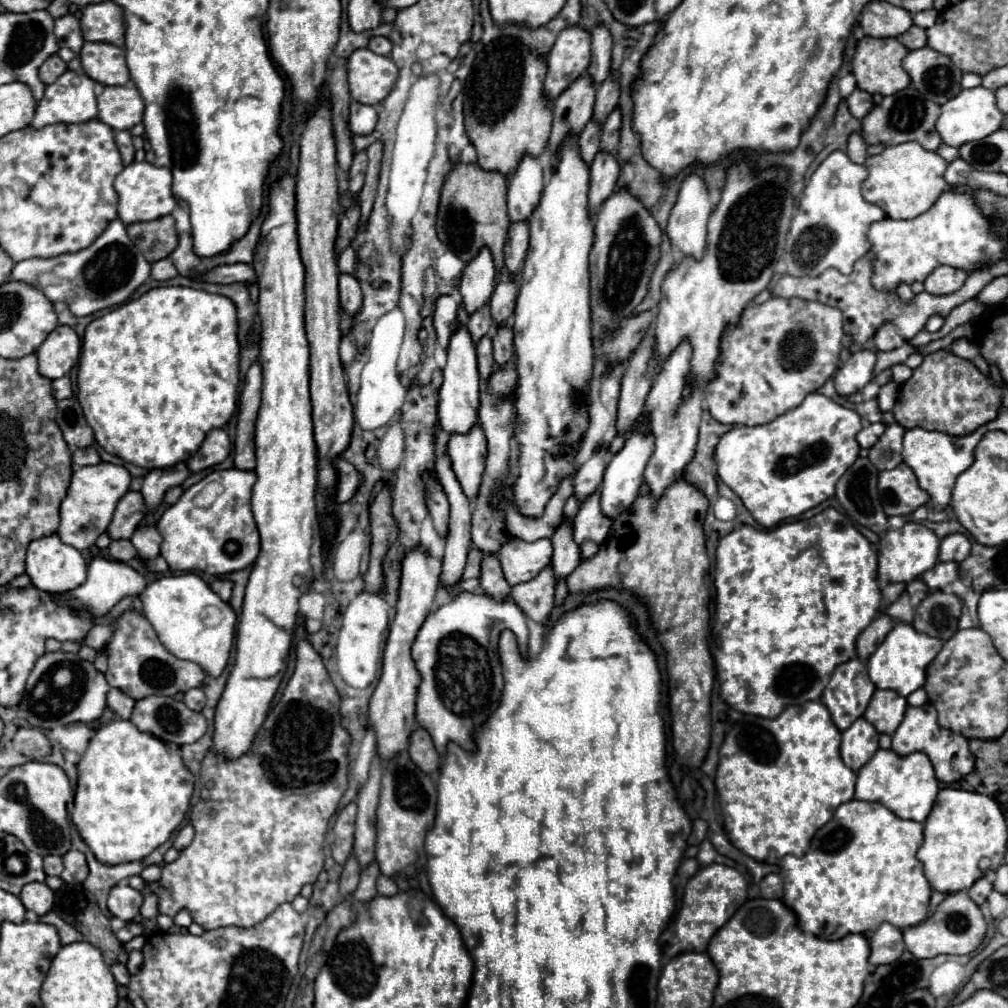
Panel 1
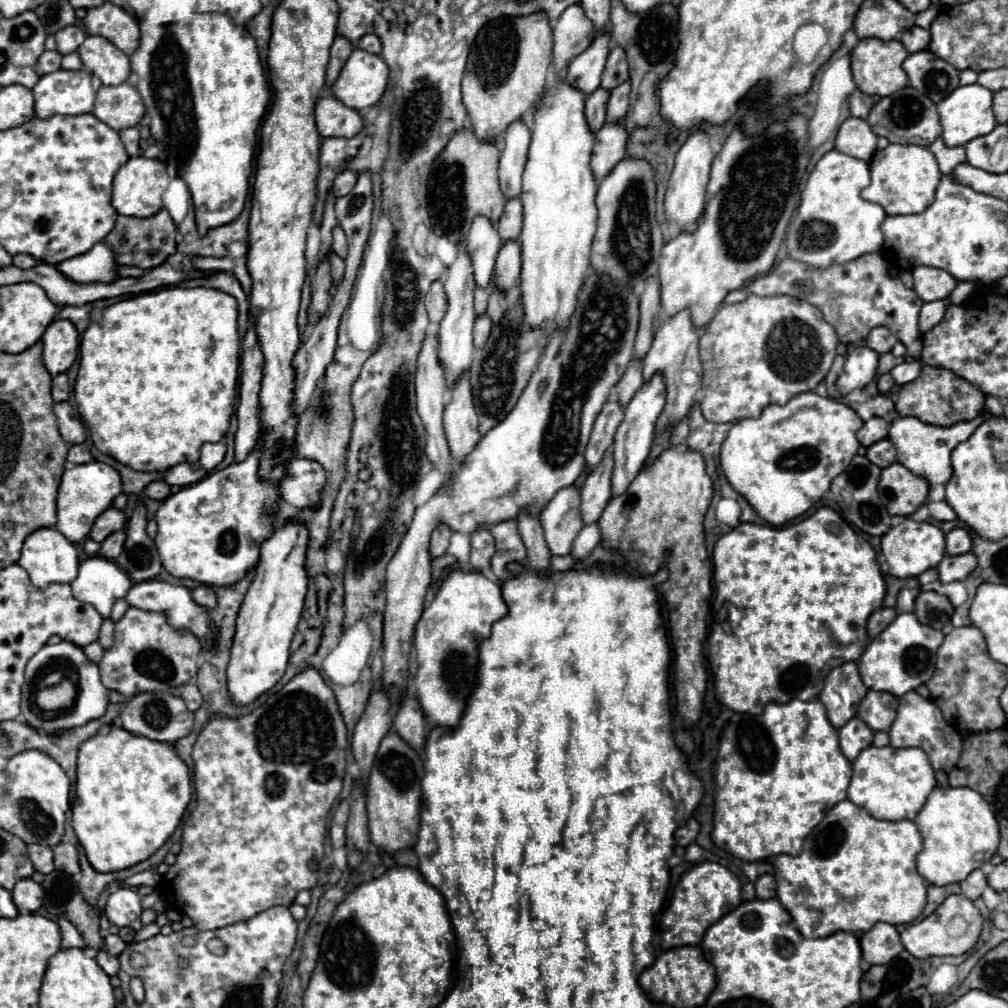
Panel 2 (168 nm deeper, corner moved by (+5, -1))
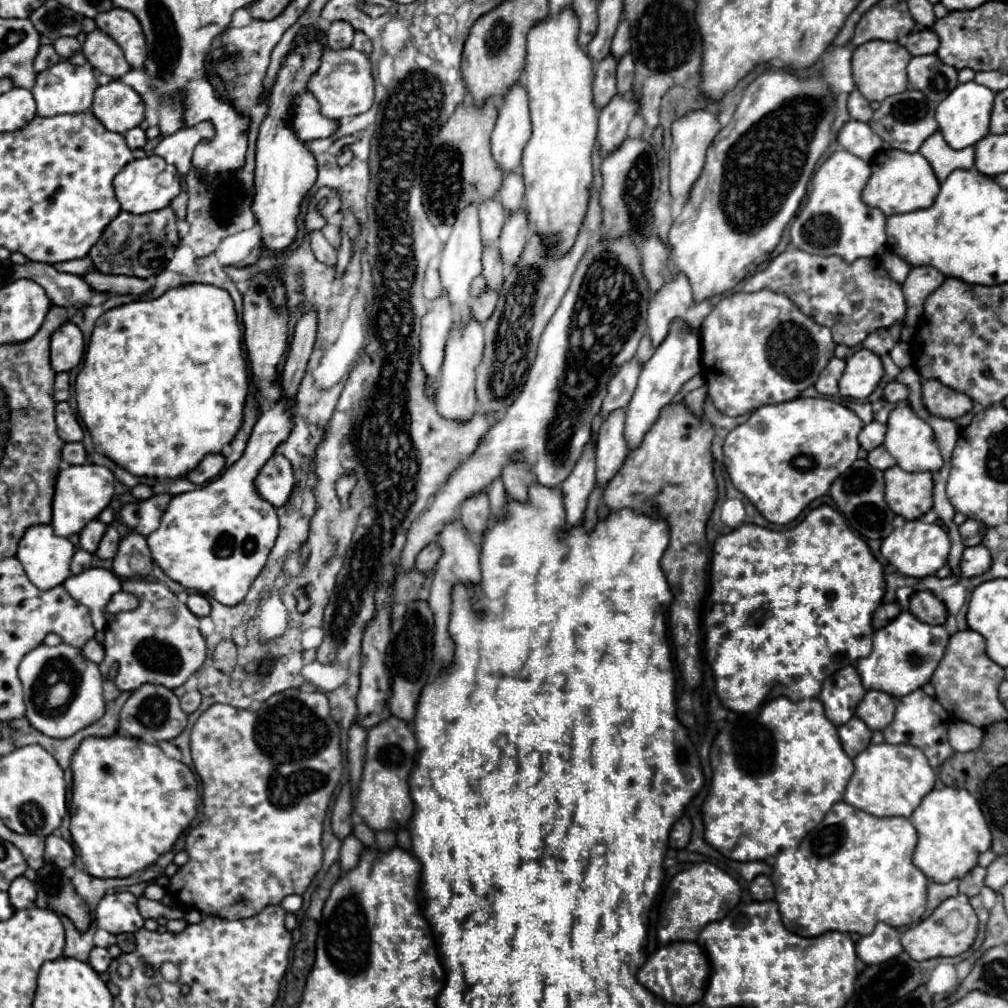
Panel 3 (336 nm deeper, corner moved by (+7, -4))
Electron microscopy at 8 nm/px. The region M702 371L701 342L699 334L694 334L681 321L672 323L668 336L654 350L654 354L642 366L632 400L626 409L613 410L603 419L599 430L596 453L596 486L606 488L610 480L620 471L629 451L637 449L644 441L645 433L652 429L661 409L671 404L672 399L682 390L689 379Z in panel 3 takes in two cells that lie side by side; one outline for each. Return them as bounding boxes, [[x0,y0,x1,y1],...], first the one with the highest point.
[[624,321,702,451],[596,409,629,488]]

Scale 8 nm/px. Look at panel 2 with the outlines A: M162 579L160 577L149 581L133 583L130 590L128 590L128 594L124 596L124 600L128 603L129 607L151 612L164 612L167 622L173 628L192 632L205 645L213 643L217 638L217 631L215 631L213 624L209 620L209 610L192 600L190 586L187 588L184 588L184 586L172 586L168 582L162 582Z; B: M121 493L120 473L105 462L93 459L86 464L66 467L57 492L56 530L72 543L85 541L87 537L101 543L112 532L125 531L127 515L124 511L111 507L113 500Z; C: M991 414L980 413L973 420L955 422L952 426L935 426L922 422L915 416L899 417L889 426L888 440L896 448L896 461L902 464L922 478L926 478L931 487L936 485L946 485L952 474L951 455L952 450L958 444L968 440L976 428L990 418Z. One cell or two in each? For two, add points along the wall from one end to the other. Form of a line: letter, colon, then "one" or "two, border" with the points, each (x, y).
A: one
B: two, border (110, 507), (90, 526), (89, 536)
C: one

